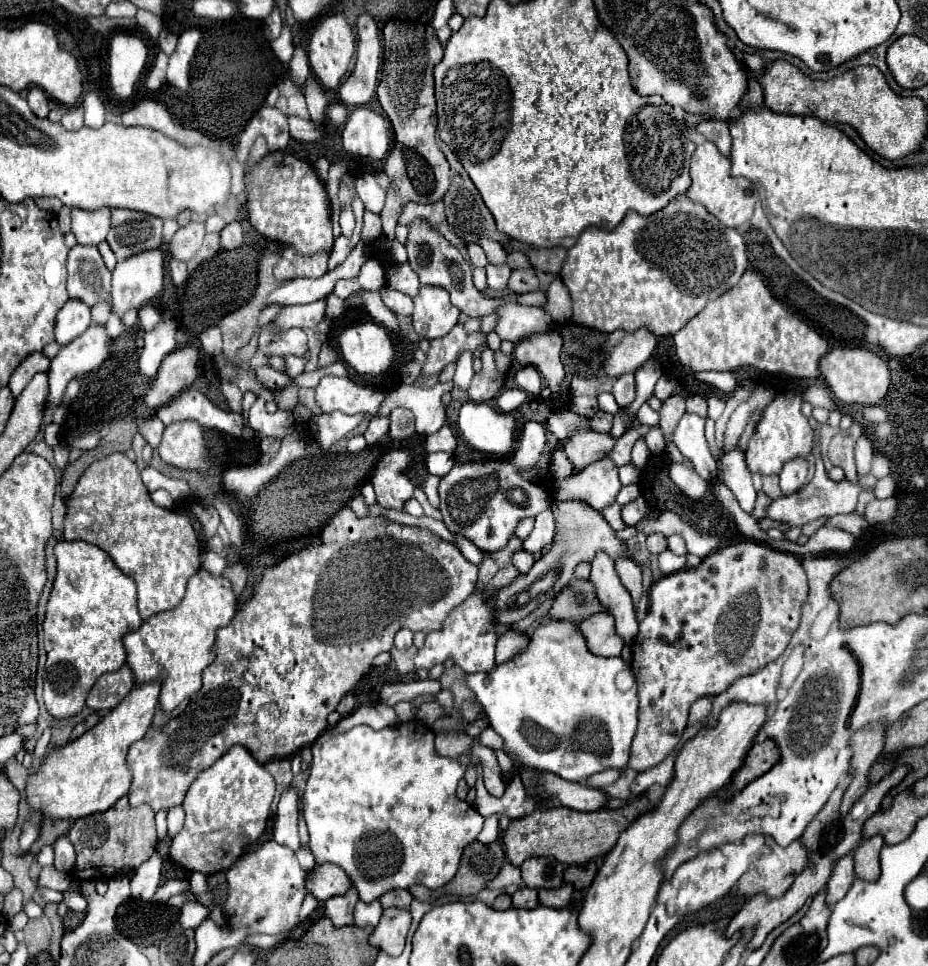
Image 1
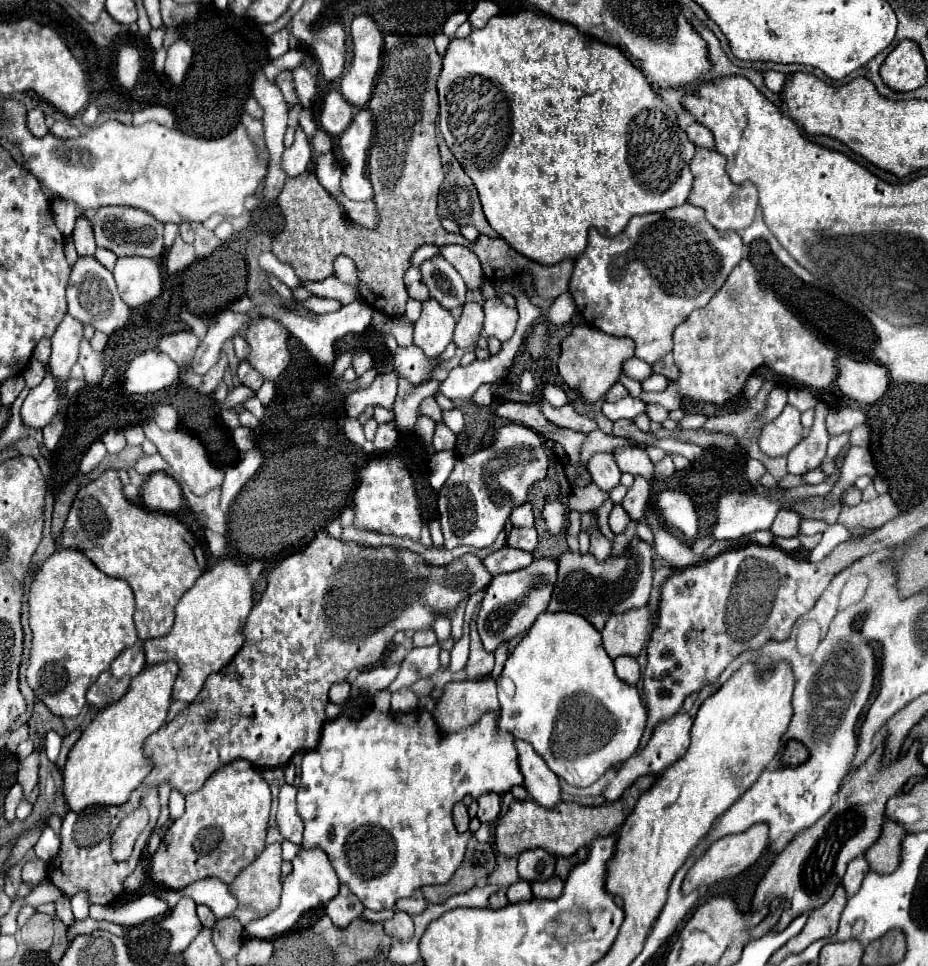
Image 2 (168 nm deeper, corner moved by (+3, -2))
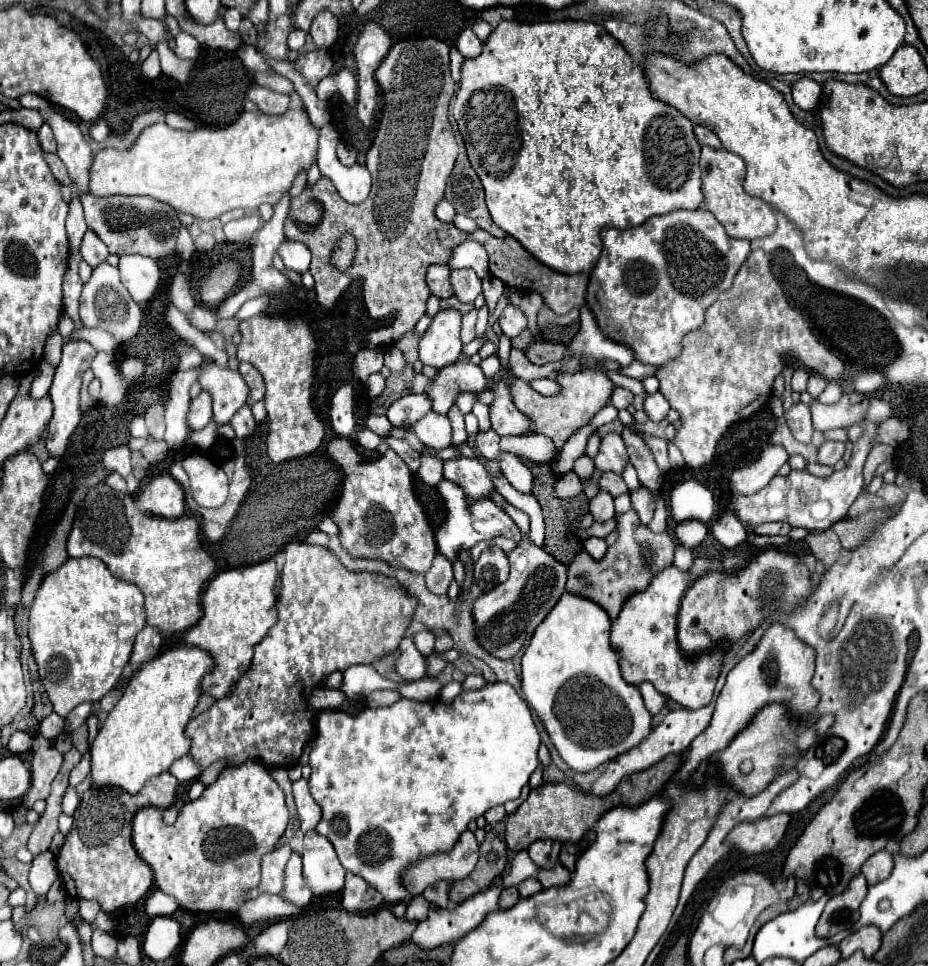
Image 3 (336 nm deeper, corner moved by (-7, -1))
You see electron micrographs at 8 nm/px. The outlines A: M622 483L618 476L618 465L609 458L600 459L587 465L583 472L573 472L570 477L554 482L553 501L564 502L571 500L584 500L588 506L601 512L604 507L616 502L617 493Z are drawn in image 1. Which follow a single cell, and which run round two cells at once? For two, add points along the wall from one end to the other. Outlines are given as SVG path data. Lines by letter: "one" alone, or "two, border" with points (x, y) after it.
A: one

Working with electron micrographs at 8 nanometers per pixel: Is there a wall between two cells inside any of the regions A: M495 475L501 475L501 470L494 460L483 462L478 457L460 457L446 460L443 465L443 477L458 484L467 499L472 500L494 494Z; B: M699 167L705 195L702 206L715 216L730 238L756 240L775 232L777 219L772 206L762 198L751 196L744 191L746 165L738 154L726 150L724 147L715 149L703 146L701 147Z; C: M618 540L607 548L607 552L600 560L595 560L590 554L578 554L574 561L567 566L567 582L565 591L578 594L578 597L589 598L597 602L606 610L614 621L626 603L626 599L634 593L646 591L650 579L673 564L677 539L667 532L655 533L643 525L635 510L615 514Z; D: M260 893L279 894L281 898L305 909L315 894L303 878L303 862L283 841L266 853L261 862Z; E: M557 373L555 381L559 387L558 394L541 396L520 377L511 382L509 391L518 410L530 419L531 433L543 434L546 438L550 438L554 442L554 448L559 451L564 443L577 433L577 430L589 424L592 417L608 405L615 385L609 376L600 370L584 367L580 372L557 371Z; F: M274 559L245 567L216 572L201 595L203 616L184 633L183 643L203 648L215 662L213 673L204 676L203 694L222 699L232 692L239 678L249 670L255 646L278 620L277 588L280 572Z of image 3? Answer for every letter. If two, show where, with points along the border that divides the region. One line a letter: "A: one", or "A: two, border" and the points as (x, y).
A: one
B: one
C: one
D: two, border (292, 852), (284, 866), (283, 884), (279, 893)
E: one
F: one

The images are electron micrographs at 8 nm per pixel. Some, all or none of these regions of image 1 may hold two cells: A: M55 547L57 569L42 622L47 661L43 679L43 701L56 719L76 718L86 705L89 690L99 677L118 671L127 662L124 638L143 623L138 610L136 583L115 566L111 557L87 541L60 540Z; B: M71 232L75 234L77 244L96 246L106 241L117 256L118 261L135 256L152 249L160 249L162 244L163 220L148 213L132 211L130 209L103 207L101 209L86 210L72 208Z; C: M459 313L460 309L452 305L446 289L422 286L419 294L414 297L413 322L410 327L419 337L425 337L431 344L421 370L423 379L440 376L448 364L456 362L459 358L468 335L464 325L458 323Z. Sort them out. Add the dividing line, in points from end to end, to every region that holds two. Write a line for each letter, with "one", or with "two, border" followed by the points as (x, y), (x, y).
A: one
B: two, border (110, 209), (110, 227), (107, 230), (106, 240)
C: two, border (458, 323), (444, 336), (430, 341)

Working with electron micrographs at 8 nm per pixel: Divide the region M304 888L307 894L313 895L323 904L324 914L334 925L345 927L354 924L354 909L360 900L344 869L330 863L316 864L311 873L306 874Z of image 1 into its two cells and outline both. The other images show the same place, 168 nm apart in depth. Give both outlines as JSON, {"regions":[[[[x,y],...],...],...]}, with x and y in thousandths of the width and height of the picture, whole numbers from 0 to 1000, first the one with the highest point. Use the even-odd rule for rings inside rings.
{"regions":[[[[356,893],[341,894],[335,904],[330,905],[328,912],[329,923],[337,927],[346,936],[356,929],[374,924],[378,917],[378,911],[371,900]]],[[[380,917],[370,927],[356,929],[348,935],[349,946],[363,960],[381,957],[381,941],[387,934],[386,925]]]]}

